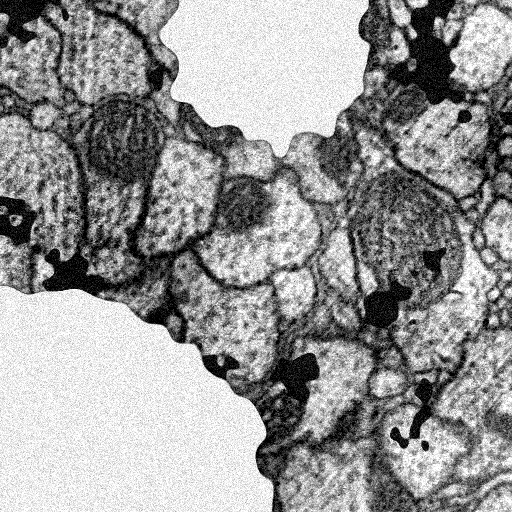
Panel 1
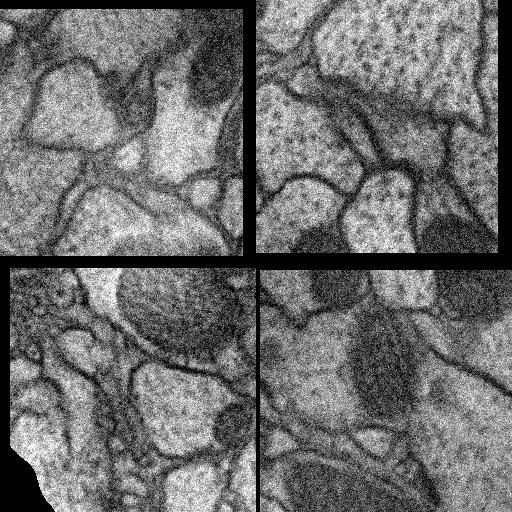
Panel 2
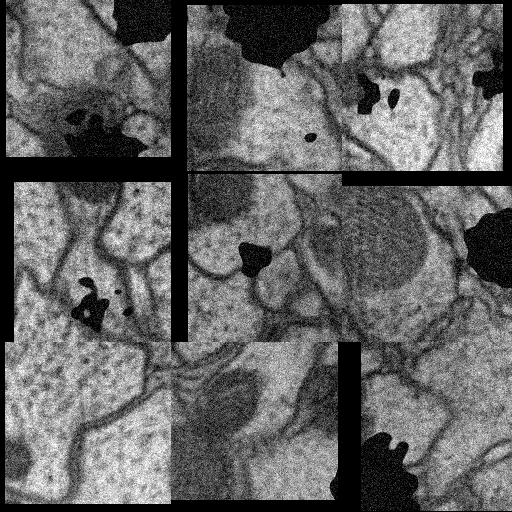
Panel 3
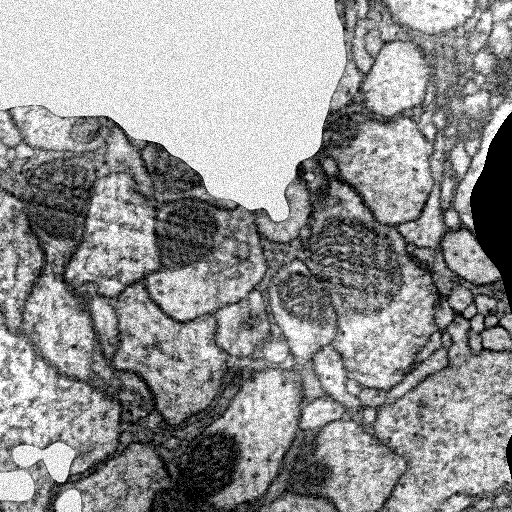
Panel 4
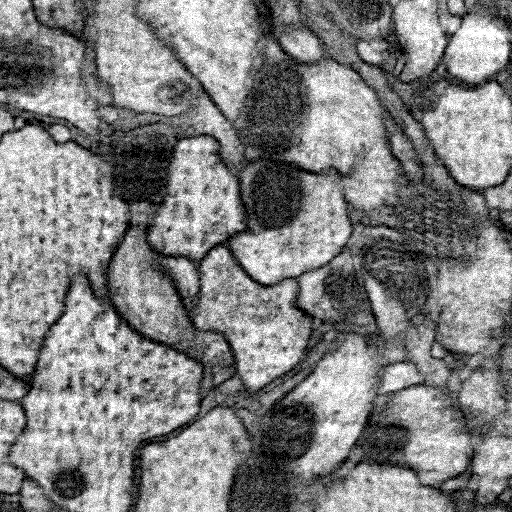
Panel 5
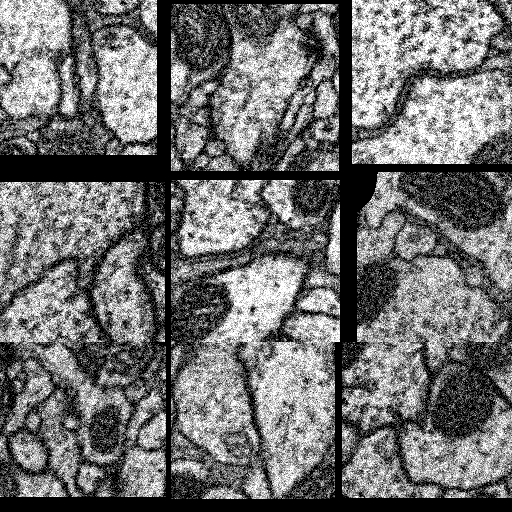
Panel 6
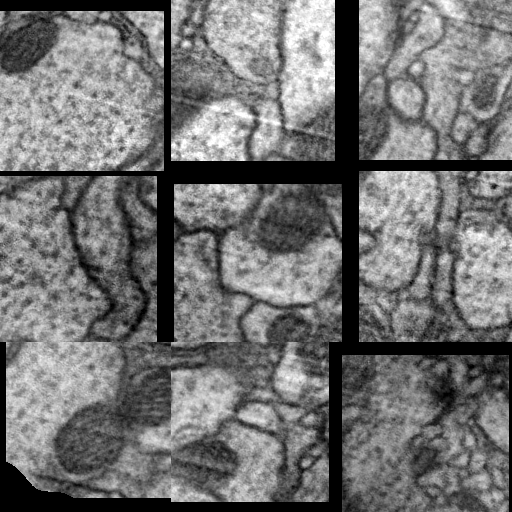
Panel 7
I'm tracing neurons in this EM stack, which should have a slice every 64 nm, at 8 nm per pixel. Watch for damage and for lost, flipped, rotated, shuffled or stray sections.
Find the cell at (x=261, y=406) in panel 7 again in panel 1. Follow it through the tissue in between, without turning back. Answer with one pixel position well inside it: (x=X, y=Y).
(x=385, y=383)

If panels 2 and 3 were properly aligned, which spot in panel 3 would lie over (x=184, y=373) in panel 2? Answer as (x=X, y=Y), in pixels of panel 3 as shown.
(x=378, y=150)

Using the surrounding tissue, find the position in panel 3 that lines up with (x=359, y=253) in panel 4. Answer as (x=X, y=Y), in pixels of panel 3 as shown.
(x=379, y=221)

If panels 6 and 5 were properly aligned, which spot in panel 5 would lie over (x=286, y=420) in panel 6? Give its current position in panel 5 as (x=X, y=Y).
(x=216, y=52)

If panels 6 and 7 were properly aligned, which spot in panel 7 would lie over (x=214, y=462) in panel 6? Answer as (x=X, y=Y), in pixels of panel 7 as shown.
(x=229, y=73)

